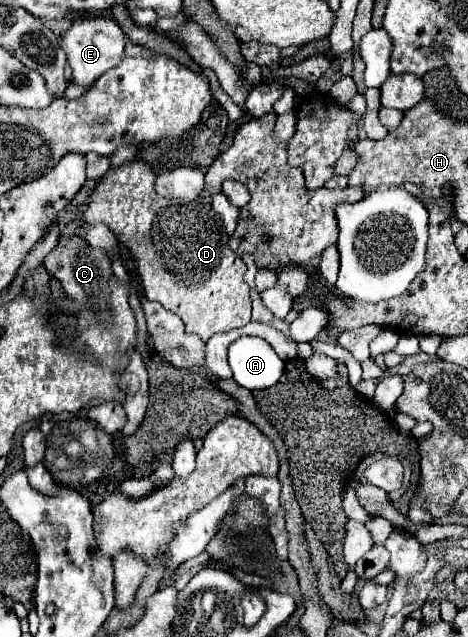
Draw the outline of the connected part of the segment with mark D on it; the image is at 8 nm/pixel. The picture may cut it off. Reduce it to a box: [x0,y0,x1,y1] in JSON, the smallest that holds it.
[85,161,251,341]

